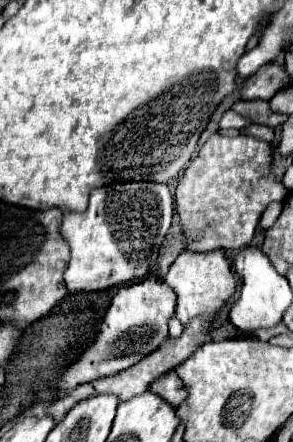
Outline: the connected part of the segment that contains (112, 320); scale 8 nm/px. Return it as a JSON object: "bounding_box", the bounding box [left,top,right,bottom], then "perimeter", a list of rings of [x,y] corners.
{"bounding_box":[58,277,174,395],"perimeter":[[[146,277],[140,283],[122,287],[114,295],[92,345],[88,345],[82,351],[82,357],[78,357],[78,361],[68,365],[66,373],[62,373],[62,381],[58,381],[58,393],[64,395],[74,391],[78,385],[120,373],[152,353],[168,337],[168,319],[174,315],[174,307],[174,291],[170,291],[170,287],[166,287],[160,279]]]}

